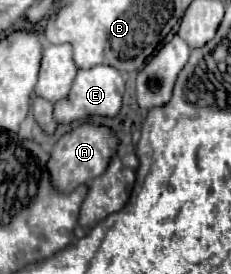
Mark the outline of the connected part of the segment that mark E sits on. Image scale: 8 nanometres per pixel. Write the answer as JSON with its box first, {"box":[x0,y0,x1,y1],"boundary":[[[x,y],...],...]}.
{"box":[54,64,124,124],"boundary":[[[100,64],[100,66],[94,66],[90,70],[78,70],[70,94],[54,104],[54,118],[56,118],[58,124],[82,122],[88,116],[112,118],[120,112],[122,94],[124,94],[124,78],[116,68]]]}

